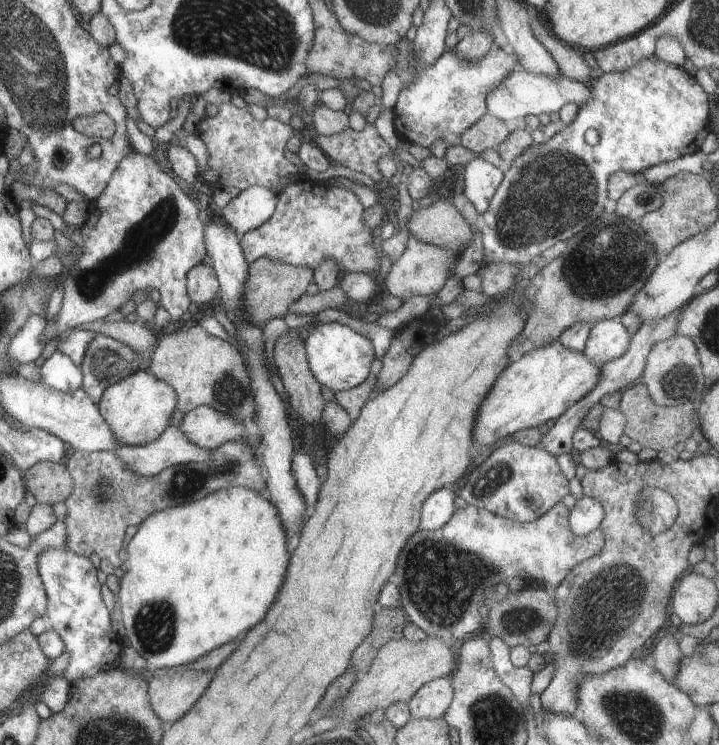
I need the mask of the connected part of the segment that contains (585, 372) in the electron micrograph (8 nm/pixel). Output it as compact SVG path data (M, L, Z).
M554 341L533 353L520 356L518 360L510 361L477 414L474 429L476 447L479 450L482 447L492 447L492 444L502 438L508 439L514 432L556 420L597 385L600 374L600 364L584 352L570 350L560 341Z

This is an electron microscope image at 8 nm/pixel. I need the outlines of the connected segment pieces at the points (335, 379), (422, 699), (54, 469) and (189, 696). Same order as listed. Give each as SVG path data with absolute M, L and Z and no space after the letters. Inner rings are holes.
M317 323L305 339L310 370L322 386L338 393L361 385L368 378L376 355L373 341L370 338L344 324Z
M448 676L427 682L417 690L417 693L407 702L409 711L414 719L442 719L449 710L452 696L456 696L456 690L452 690Z
M37 462L23 473L28 490L39 504L53 506L65 502L72 492L73 478L65 465L60 463Z
M156 670L152 672L148 682L150 698L161 720L167 722L168 726L180 720L202 696L214 673L215 671L169 673L165 670Z

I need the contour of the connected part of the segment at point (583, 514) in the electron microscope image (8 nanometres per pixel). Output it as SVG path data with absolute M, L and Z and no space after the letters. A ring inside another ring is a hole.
M584 496L576 501L569 514L569 527L576 536L586 536L599 528L605 512L594 497Z

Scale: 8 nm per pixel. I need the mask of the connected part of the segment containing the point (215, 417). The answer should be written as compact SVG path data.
M206 405L186 413L178 428L190 442L209 451L215 451L228 441L246 440L241 420L223 415Z

